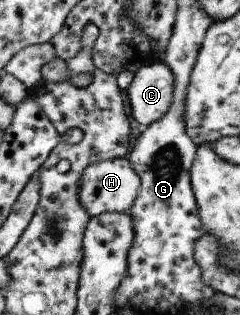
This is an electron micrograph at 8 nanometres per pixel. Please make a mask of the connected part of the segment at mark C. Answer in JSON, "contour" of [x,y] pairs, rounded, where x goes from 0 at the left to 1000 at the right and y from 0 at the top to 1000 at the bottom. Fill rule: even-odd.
{"contour":[[[683,197],[588,210],[529,279],[546,365],[583,394],[621,403],[683,375],[721,330],[733,238]]]}

